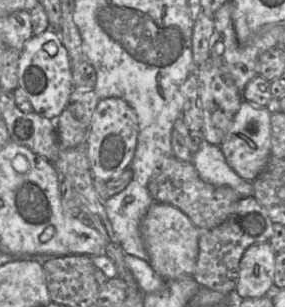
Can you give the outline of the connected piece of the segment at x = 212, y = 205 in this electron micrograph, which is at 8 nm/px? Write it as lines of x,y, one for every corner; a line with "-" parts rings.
174,155
156,170
148,184
154,202
170,204
189,217
198,229
210,229
223,223
240,196
228,186
214,186
201,179
193,162
181,161

